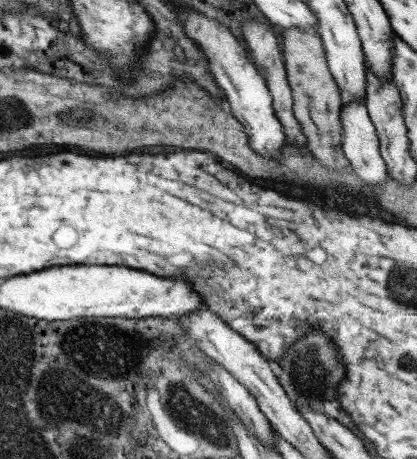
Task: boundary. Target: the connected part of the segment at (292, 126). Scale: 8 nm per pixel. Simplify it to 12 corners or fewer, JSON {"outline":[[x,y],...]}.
{"outline":[[247,19],[246,44],[270,89],[286,144],[306,147],[270,23]]}

